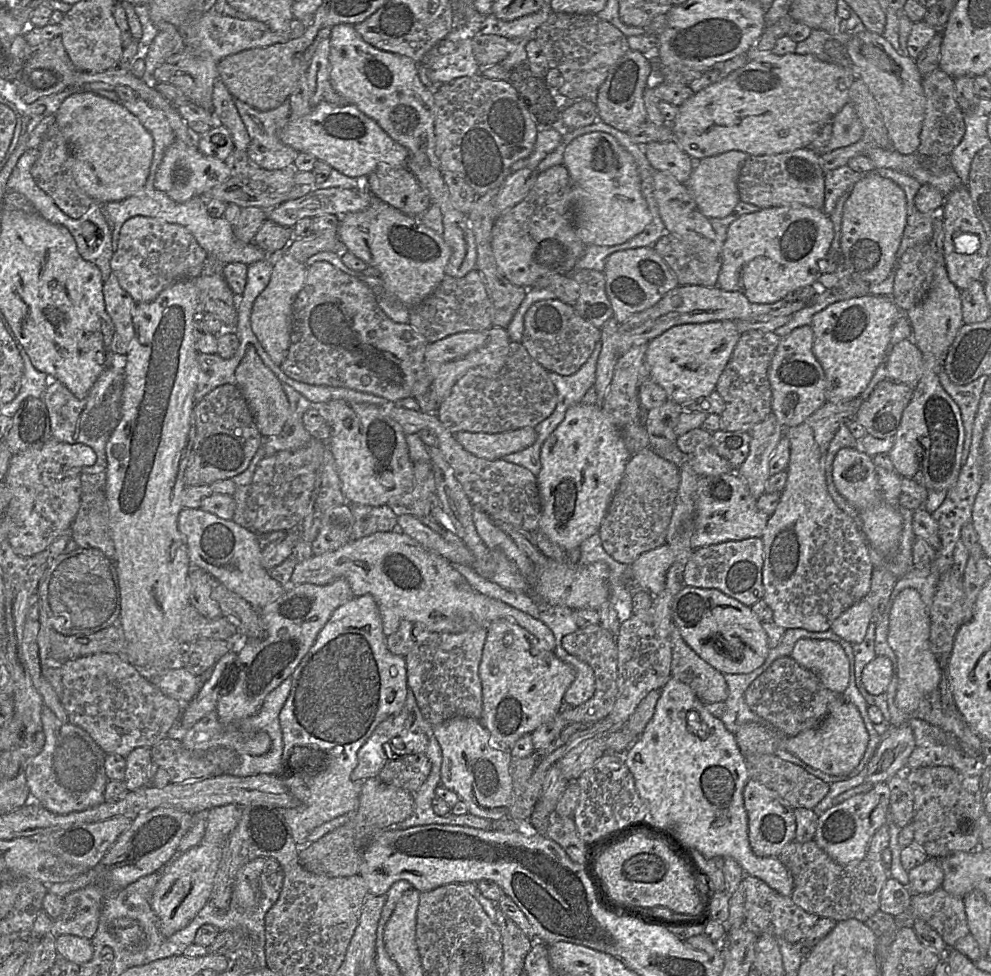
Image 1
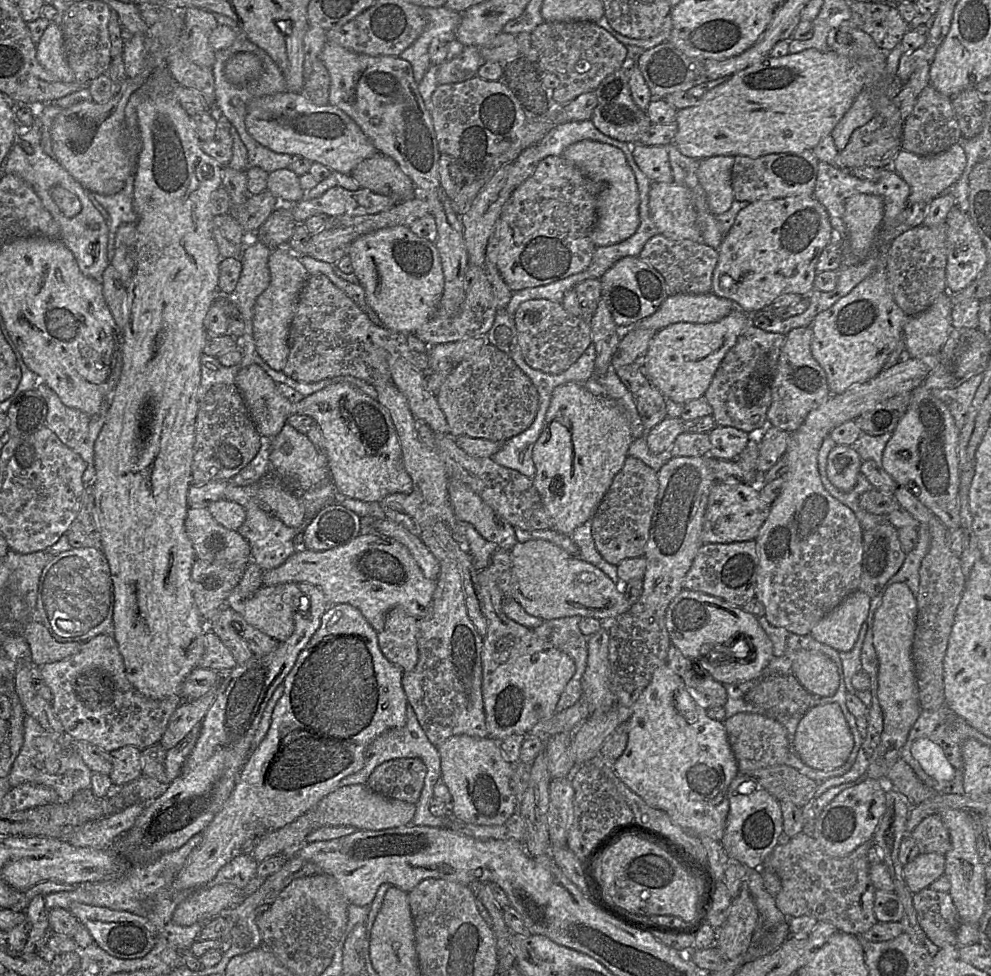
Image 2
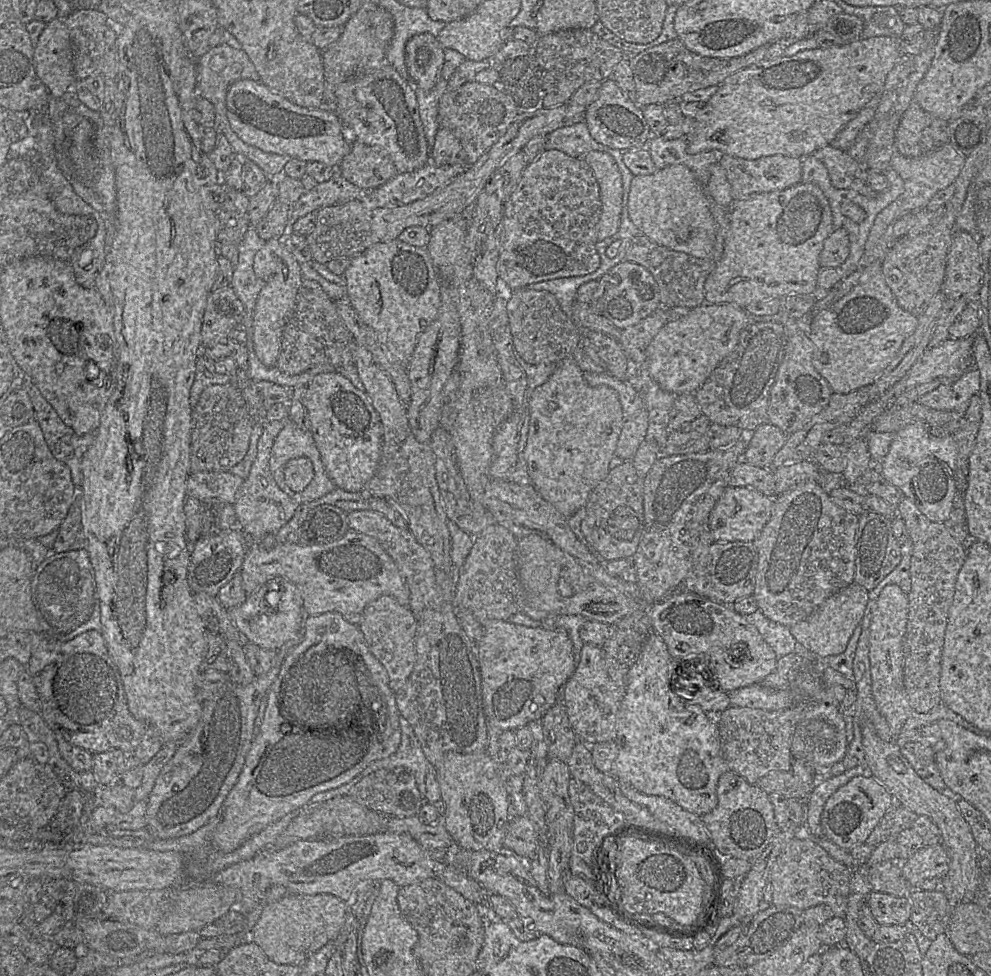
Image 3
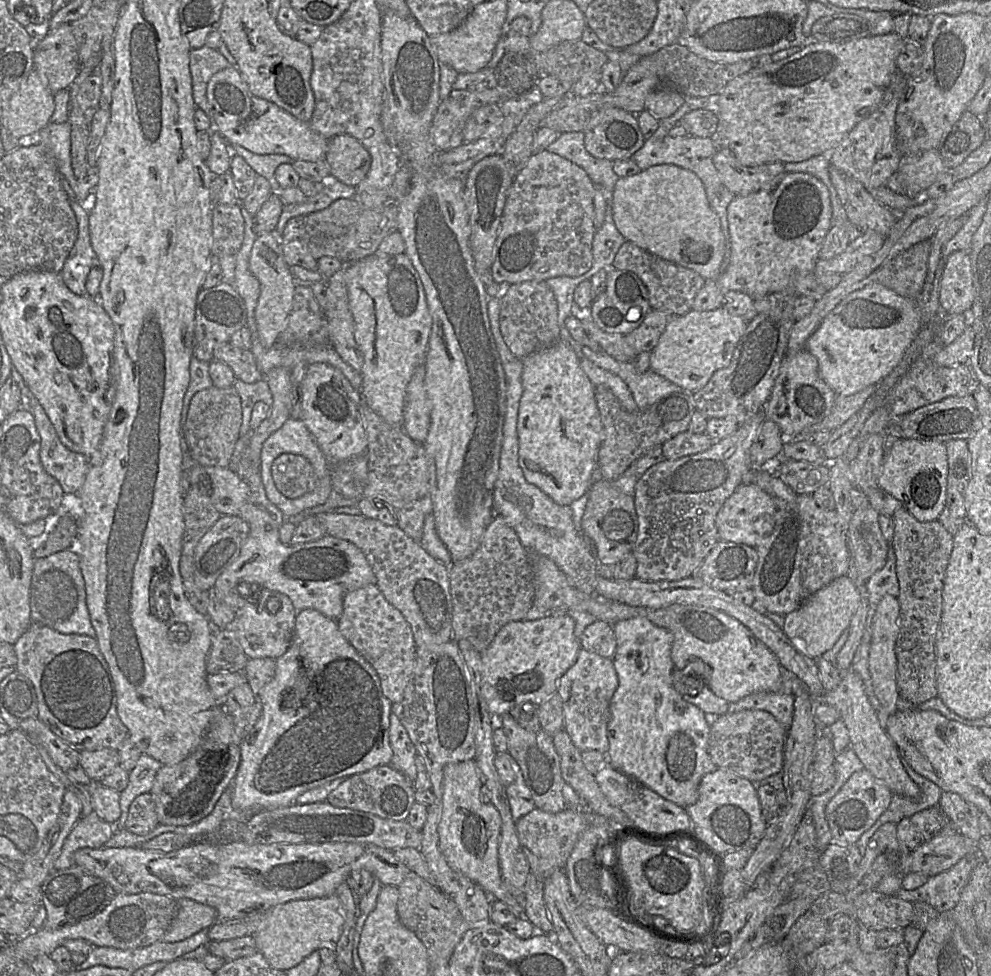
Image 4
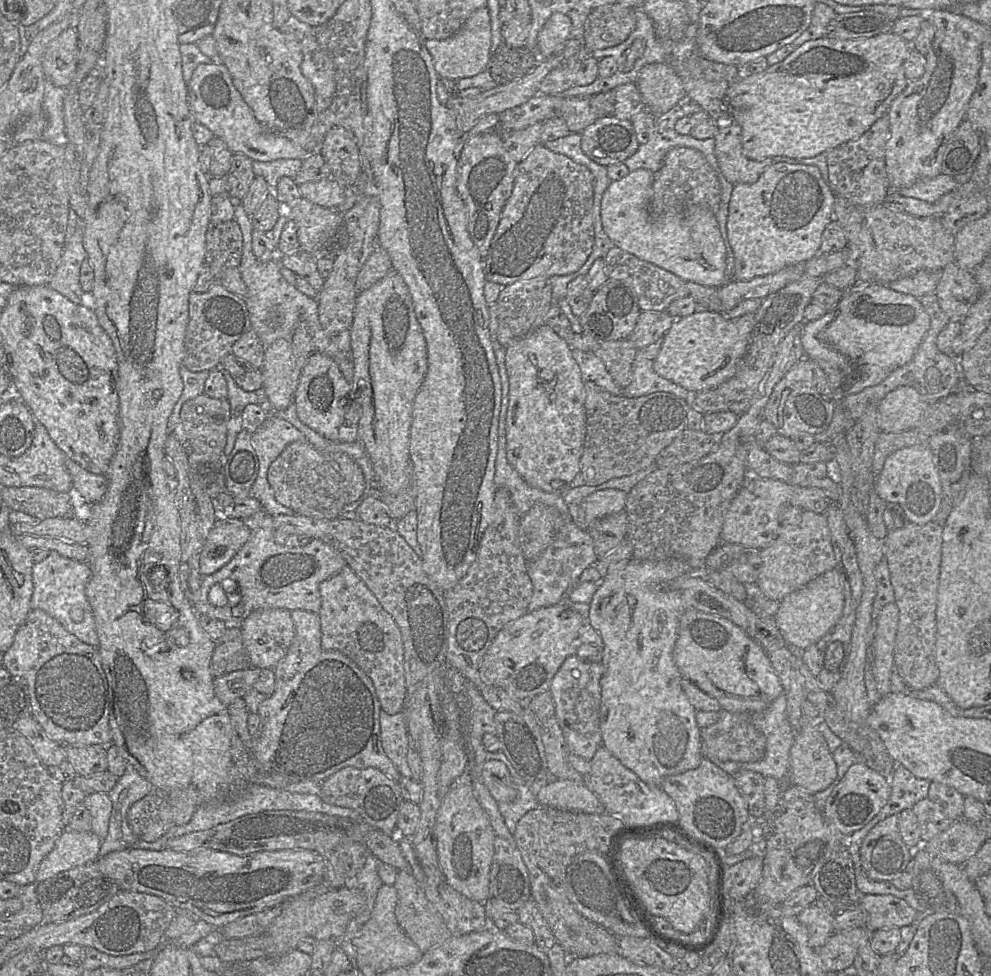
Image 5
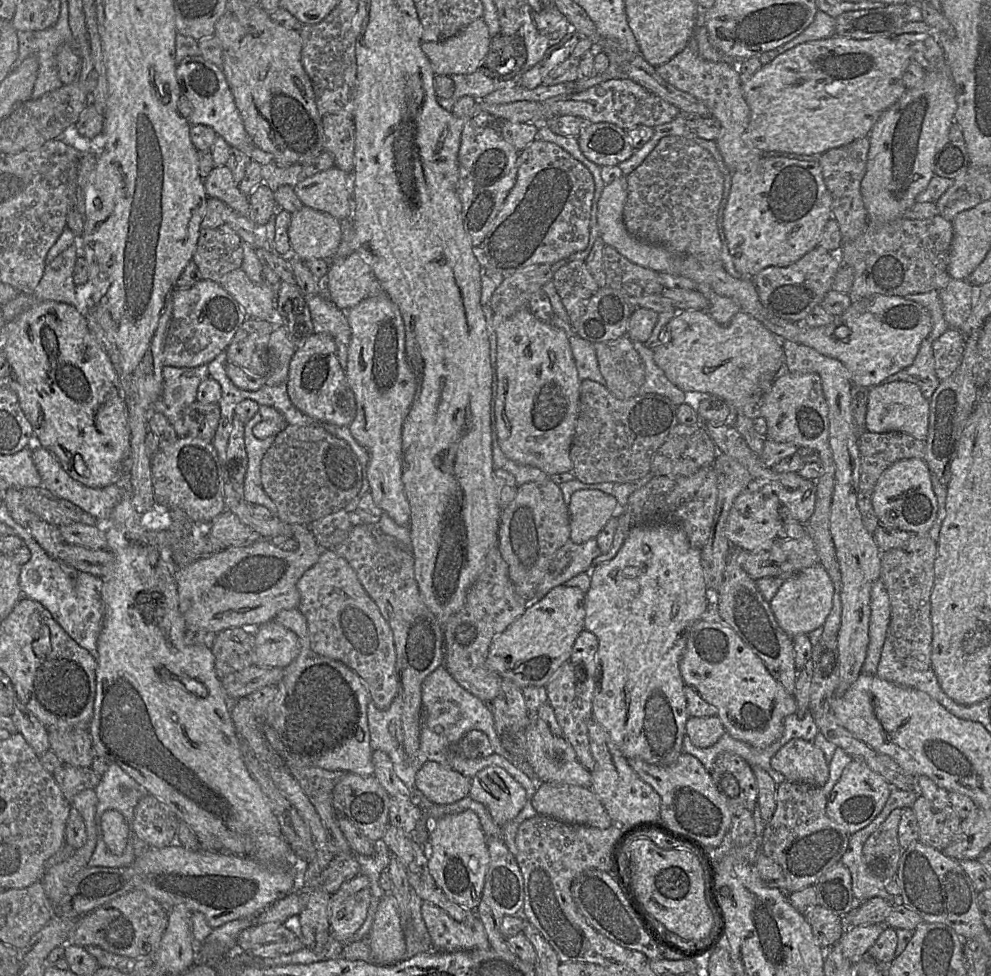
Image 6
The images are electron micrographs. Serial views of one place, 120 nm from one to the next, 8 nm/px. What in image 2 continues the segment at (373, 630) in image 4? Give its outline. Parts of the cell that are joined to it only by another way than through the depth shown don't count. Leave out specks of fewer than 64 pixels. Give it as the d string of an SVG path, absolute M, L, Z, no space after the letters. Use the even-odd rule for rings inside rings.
M401 607L390 609L385 617L385 625L378 633L381 652L403 673L411 671L418 661L417 619Z

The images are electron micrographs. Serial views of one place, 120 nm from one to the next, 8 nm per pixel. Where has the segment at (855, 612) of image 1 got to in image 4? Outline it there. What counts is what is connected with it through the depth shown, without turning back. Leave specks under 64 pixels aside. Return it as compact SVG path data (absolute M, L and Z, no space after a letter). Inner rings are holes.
M847 575L841 576L811 595L798 609L786 614L781 628L803 654L818 659L832 649L848 629L859 602L860 594L854 582Z

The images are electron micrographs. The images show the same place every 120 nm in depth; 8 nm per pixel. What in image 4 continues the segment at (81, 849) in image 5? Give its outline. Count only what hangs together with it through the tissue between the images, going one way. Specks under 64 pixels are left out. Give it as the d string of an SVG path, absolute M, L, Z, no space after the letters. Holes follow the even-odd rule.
M95 812L81 817L66 838L53 870L64 870L75 865L74 854L82 848L101 848L117 832L116 824L102 820Z

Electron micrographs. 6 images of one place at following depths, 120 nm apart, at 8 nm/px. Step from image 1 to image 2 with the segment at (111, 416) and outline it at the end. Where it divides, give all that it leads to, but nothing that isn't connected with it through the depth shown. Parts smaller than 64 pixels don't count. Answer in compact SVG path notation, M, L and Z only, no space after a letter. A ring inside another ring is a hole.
M39 382L35 390L41 394L47 404L48 412L45 421L46 426L59 438L59 440L65 446L70 448L85 461L87 468L83 473L82 480L85 486L92 487L93 489L93 478L95 476L94 444L105 424L109 402L105 403L97 414L89 416L77 409L65 406L57 394L43 382Z

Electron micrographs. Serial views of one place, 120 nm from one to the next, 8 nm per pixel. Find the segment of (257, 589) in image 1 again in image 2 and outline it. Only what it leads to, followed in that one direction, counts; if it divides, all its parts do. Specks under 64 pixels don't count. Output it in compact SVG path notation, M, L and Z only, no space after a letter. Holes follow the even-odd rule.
M189 507L185 530L197 559L213 563L250 563L251 548L238 531L219 524L208 508ZM284 583L271 586L262 585L250 597L242 598L233 591L228 595L226 605L239 613L247 623L267 634L278 642L285 641L294 629L294 614L299 610L303 594L297 583Z

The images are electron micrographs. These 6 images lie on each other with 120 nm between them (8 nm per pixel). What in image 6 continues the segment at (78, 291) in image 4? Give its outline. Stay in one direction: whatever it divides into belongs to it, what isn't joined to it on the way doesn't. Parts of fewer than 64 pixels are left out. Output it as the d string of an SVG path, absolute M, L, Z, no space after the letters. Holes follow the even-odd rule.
M78 240L46 265L43 276L34 290L36 301L66 303L78 310L73 282L75 262L81 255Z

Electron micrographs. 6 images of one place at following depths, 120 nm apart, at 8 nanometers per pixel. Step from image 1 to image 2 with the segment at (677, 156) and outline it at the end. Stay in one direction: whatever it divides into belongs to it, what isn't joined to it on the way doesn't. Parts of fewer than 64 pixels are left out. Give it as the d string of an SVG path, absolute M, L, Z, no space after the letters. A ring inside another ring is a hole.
M635 144L631 147L632 155L640 170L653 182L673 182L673 174L666 147L663 145Z

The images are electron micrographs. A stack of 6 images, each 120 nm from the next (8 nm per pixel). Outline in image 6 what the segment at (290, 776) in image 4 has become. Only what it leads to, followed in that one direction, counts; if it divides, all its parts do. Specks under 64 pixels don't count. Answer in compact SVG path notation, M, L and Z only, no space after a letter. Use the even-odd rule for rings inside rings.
M298 609L281 610L274 620L293 631L300 640L300 652L283 668L284 674L277 684L277 694L263 717L263 721L277 732L290 751L290 757L286 759L288 767L315 766L360 776L373 775L373 750L367 720L367 707L372 700L366 684L356 672L342 662L318 655L311 649L307 620Z

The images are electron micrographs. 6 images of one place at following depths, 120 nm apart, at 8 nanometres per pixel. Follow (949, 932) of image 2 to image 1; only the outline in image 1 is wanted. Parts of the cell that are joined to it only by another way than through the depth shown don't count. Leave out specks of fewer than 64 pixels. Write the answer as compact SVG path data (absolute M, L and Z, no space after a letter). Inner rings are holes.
M942 888L929 894L913 894L905 914L895 918L897 918L897 928L912 928L915 920L923 920L943 938L948 948L953 947L959 939L969 933L963 899L949 894Z

